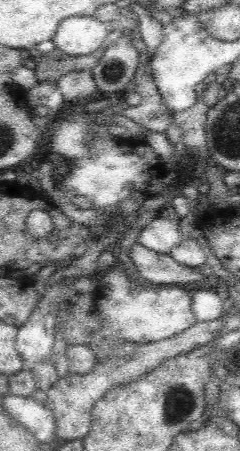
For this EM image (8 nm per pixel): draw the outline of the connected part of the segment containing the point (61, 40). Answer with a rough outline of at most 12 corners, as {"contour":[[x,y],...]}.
{"contour":[[69,16],[52,41],[69,56],[95,52],[110,25]]}

